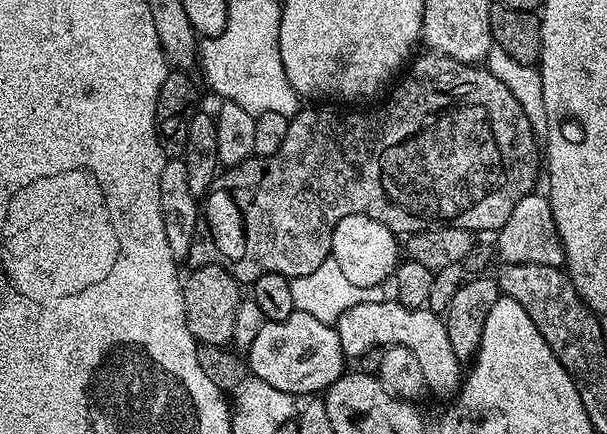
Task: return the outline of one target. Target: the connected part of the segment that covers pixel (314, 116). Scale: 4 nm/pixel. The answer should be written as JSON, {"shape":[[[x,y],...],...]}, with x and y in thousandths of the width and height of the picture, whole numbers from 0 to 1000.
{"shape":[[[718,124],[689,127],[672,150],[666,168],[667,187],[656,198],[654,212],[639,214],[641,233],[629,249],[616,258],[595,258],[601,253],[575,253],[567,267],[562,258],[540,258],[535,244],[498,247],[494,256],[478,274],[473,290],[473,318],[466,318],[466,336],[453,346],[450,359],[412,359],[410,366],[384,385],[372,385],[367,401],[359,403],[351,419],[344,445],[329,463],[325,502],[325,537],[315,558],[315,576],[308,592],[310,606],[318,618],[333,618],[343,608],[359,608],[362,618],[372,618],[382,636],[399,657],[415,657],[418,645],[433,641],[433,631],[466,631],[473,638],[498,636],[526,622],[526,613],[544,597],[549,578],[549,539],[545,528],[565,502],[573,498],[603,498],[618,502],[618,512],[631,512],[649,539],[679,539],[695,535],[715,521],[743,525],[766,525],[781,539],[796,530],[820,532],[842,502],[842,484],[848,484],[850,470],[873,449],[885,424],[885,403],[895,396],[895,341],[888,329],[888,313],[878,304],[875,281],[862,258],[862,247],[848,230],[835,198],[809,171],[804,154],[784,147],[764,147],[741,129],[722,129]]]}

